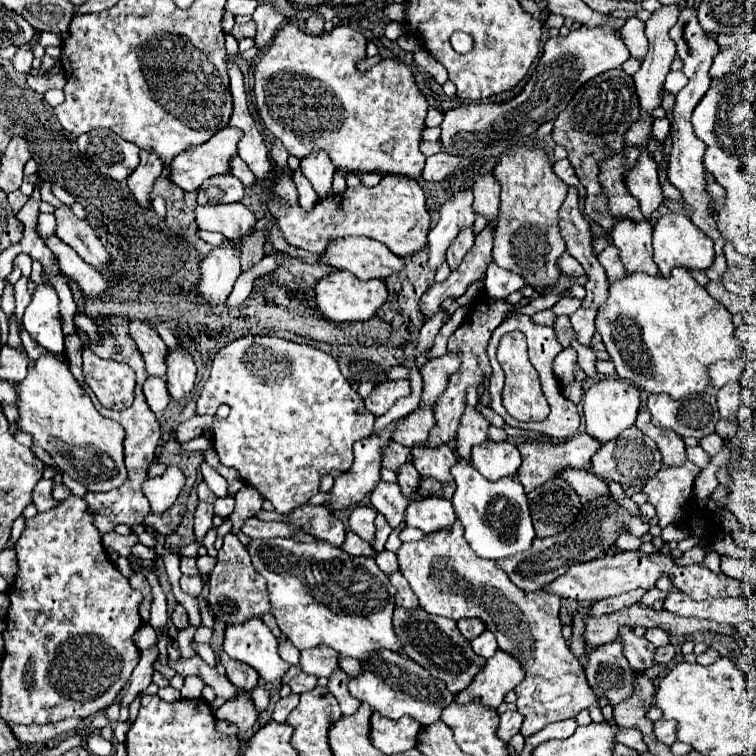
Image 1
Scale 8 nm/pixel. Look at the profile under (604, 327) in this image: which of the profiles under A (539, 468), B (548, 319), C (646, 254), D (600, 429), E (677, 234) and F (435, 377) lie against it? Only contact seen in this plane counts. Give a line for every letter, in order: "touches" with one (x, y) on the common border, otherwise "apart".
A: apart
B: apart
C: touches (643, 272)
D: touches (630, 384)
E: touches (672, 269)
F: apart

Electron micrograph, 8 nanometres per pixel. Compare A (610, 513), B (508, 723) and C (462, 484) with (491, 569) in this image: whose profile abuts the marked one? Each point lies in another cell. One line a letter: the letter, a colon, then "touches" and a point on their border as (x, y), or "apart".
A: touches (513, 582)
B: touches (522, 721)
C: touches (471, 546)

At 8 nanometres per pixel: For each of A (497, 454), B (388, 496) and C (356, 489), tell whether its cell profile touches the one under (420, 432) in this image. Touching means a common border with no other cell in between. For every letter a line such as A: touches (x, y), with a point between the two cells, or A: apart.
A: apart
B: apart
C: touches (395, 430)

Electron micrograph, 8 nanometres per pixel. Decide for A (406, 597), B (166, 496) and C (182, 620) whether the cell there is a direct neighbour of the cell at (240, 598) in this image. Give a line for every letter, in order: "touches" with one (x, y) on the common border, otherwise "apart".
A: apart
B: apart
C: apart

